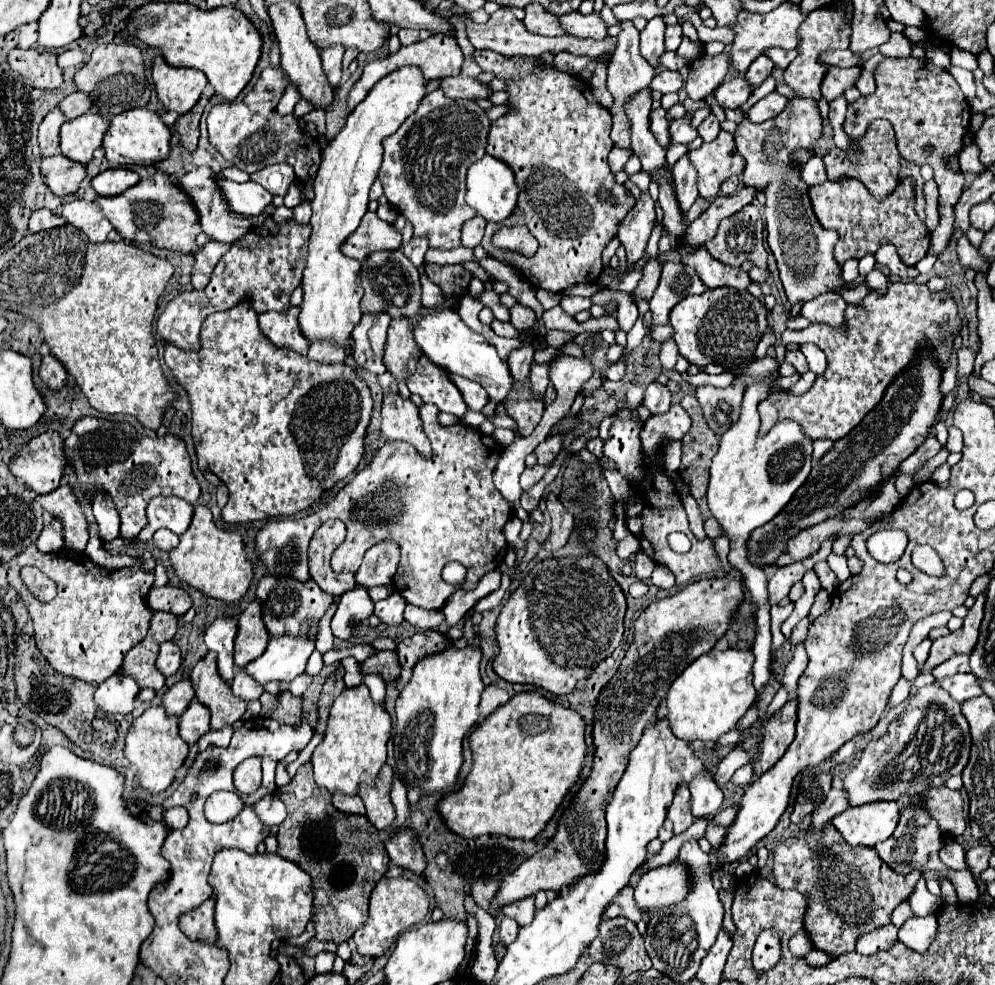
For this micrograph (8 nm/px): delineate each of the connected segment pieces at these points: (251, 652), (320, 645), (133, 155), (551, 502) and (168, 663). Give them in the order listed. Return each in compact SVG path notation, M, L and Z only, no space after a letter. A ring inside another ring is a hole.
M252 600L236 620L238 634L234 640L234 662L238 668L244 668L248 662L258 658L268 644L268 630L262 622L260 602Z
M332 604L326 614L321 618L318 626L317 638L315 641L316 650L321 654L333 648L334 636L330 628L331 619L336 611L336 604Z
M132 108L110 120L102 146L106 150L106 158L112 166L132 166L132 164L150 166L150 164L156 164L156 162L162 162L168 158L170 128L160 120L160 116L156 112L150 112L148 108Z
M552 492L546 494L546 508L552 518L552 532L546 542L546 548L554 552L568 542L568 536L572 532L572 514L562 506L558 496L554 496Z
M164 642L160 646L158 658L156 658L156 668L168 678L180 668L180 648L174 642Z

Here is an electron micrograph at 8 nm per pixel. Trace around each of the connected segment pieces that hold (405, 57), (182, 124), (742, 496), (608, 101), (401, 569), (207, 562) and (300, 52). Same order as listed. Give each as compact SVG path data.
M452 30L452 32L446 32L444 36L432 34L428 40L416 42L416 44L412 44L412 46L402 46L396 54L390 54L390 56L384 58L384 60L372 60L372 62L366 64L362 78L354 84L354 88L352 88L352 92L350 92L350 96L348 96L348 110L354 110L356 104L360 104L360 102L368 96L368 92L372 90L372 86L374 86L378 80L382 80L384 76L388 76L388 72L396 72L396 68L402 68L402 66L416 66L416 68L420 68L422 76L424 76L426 80L430 80L430 78L458 76L462 64L464 64L464 52L462 52L460 46L458 46L458 40L456 40L454 30Z
M206 88L202 100L184 116L180 116L176 120L176 132L180 136L180 144L188 150L188 152L194 152L196 146L198 146L198 136L200 136L200 130L198 130L198 122L200 122L200 116L204 112L204 106L206 106L206 100L210 98L212 90Z
M798 374L784 378L778 376L772 380L764 380L760 384L752 384L744 392L742 414L728 432L720 438L720 450L712 458L710 466L710 484L708 484L708 506L712 516L724 530L724 536L730 540L728 560L732 566L740 568L744 574L744 584L748 586L750 598L756 604L756 640L752 652L756 656L754 662L754 686L760 688L768 682L770 676L770 600L768 600L767 579L764 572L752 566L746 560L746 540L752 530L770 522L794 496L794 492L804 484L810 474L810 458L812 458L812 440L802 432L802 428L792 422L784 420L774 426L766 436L758 436L760 418L756 414L756 406L762 398L766 398L772 390L788 390L792 384L798 382Z
M598 64L594 71L594 78L590 84L592 94L596 101L603 107L610 109L613 104L613 97L609 93L606 85L607 68L603 64Z
M423 404L419 410L432 446L432 458L422 458L410 444L386 442L372 462L360 470L328 506L302 518L284 518L262 526L256 534L254 550L266 574L308 582L310 538L330 518L342 520L348 528L346 540L331 557L334 572L358 572L368 548L382 540L392 540L400 546L402 554L393 586L406 602L426 610L442 610L446 600L456 592L456 588L446 584L440 576L444 564L456 560L468 568L466 590L474 590L486 572L496 570L508 550L502 526L512 516L510 504L492 482L500 446L492 436L480 430L460 424L452 428L442 426L438 414L440 410L434 404Z
M206 506L194 508L190 528L180 536L180 544L170 550L170 564L182 584L188 584L202 594L224 602L240 600L248 590L252 578L252 564L244 554L242 536L218 528L214 524L212 512Z
M282 2L282 4L274 4L272 8L268 8L268 14L272 18L272 24L274 24L278 42L280 42L282 70L288 74L290 82L298 88L302 98L308 100L314 108L320 108L320 110L330 108L332 100L334 100L334 92L332 92L332 88L328 84L328 78L324 76L322 60L320 60L320 50L316 48L316 44L312 44L308 40L308 34L306 34L300 10L292 2Z

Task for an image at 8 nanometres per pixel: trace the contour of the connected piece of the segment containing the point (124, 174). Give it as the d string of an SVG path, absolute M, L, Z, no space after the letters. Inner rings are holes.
M110 168L100 172L92 178L92 188L100 196L116 196L134 186L140 180L140 176L134 170L128 168Z

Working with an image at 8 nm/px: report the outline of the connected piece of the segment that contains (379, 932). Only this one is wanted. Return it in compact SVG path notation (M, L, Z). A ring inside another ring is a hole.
M380 878L370 894L370 916L362 928L354 932L356 950L360 956L380 958L408 928L420 924L430 908L430 898L422 886L408 878Z

